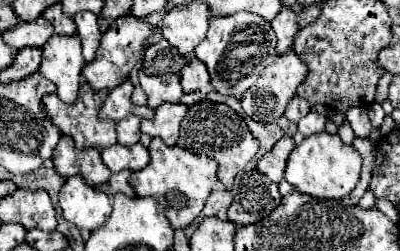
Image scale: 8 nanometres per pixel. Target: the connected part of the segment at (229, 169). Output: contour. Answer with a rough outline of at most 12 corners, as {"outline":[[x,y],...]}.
{"outline":[[188,106],[178,146],[218,162],[234,178],[258,152],[258,140],[230,106]]}

